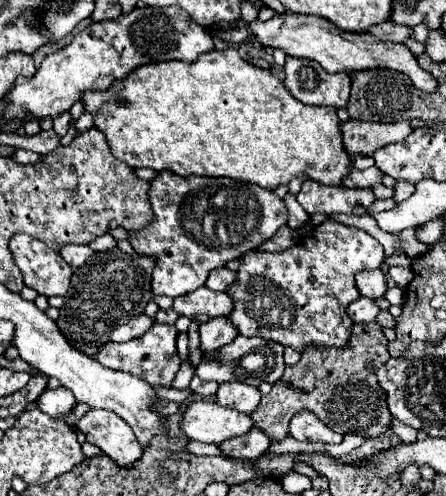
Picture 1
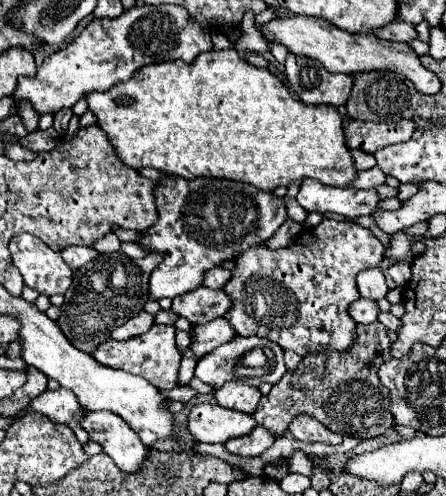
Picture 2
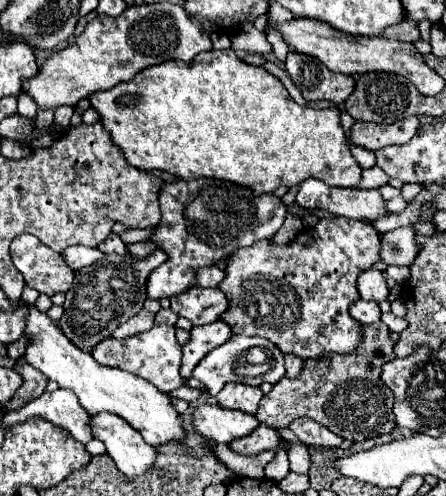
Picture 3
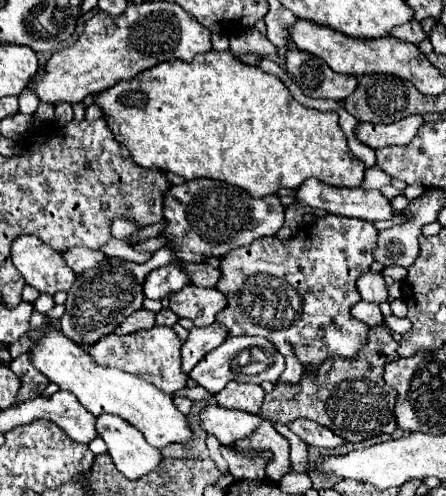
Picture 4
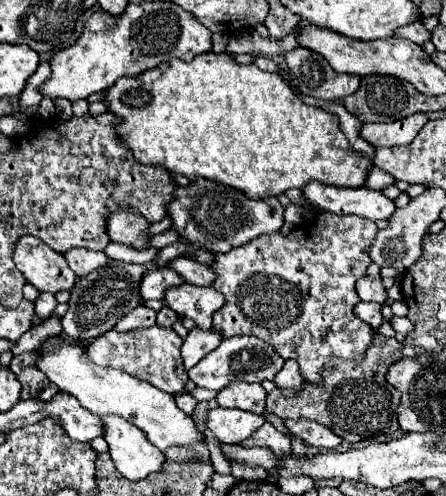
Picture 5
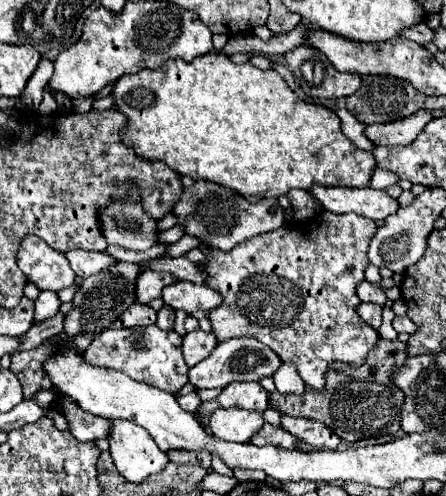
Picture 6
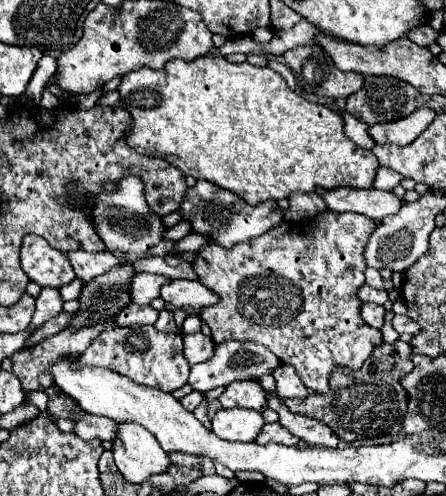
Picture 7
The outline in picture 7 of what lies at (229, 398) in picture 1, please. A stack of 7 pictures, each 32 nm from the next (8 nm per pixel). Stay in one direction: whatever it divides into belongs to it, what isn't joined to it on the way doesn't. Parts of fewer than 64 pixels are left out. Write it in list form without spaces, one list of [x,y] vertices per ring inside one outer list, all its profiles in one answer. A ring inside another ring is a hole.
[[[238,380],[226,386],[226,392],[218,398],[222,408],[252,408],[258,412],[266,410],[266,392],[258,382]]]

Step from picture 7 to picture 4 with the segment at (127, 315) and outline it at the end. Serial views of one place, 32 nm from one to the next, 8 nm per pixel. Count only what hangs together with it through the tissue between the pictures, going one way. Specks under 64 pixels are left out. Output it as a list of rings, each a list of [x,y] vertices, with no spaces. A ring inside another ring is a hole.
[[[140,308],[140,312],[134,312],[132,316],[128,316],[128,320],[124,320],[122,324],[116,326],[116,334],[128,334],[128,332],[136,332],[136,330],[146,330],[152,328],[156,320],[156,314],[152,310]]]

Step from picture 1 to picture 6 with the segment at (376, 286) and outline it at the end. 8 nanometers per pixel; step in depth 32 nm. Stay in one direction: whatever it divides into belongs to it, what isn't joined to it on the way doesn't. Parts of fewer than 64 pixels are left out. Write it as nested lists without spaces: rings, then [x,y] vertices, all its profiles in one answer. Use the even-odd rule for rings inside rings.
[[[370,282],[358,284],[358,298],[360,298],[362,302],[374,302],[374,304],[380,304],[380,306],[384,306],[384,304],[388,302],[386,292],[384,292],[382,288],[372,286]]]

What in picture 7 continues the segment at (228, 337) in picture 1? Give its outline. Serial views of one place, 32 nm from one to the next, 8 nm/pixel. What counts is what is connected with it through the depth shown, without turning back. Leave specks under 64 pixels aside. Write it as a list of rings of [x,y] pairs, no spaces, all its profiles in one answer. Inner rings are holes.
[[[202,332],[186,334],[184,336],[184,358],[188,360],[190,366],[204,362],[204,360],[210,360],[214,354],[214,346],[216,344],[212,342],[212,338],[204,336]]]

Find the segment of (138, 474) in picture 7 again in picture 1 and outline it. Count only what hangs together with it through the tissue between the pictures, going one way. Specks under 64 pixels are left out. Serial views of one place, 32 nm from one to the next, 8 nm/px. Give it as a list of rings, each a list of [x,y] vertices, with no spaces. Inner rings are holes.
[[[90,410],[80,420],[78,428],[86,434],[90,444],[96,444],[104,454],[120,464],[120,468],[132,468],[144,454],[144,448],[130,426],[114,412]]]

